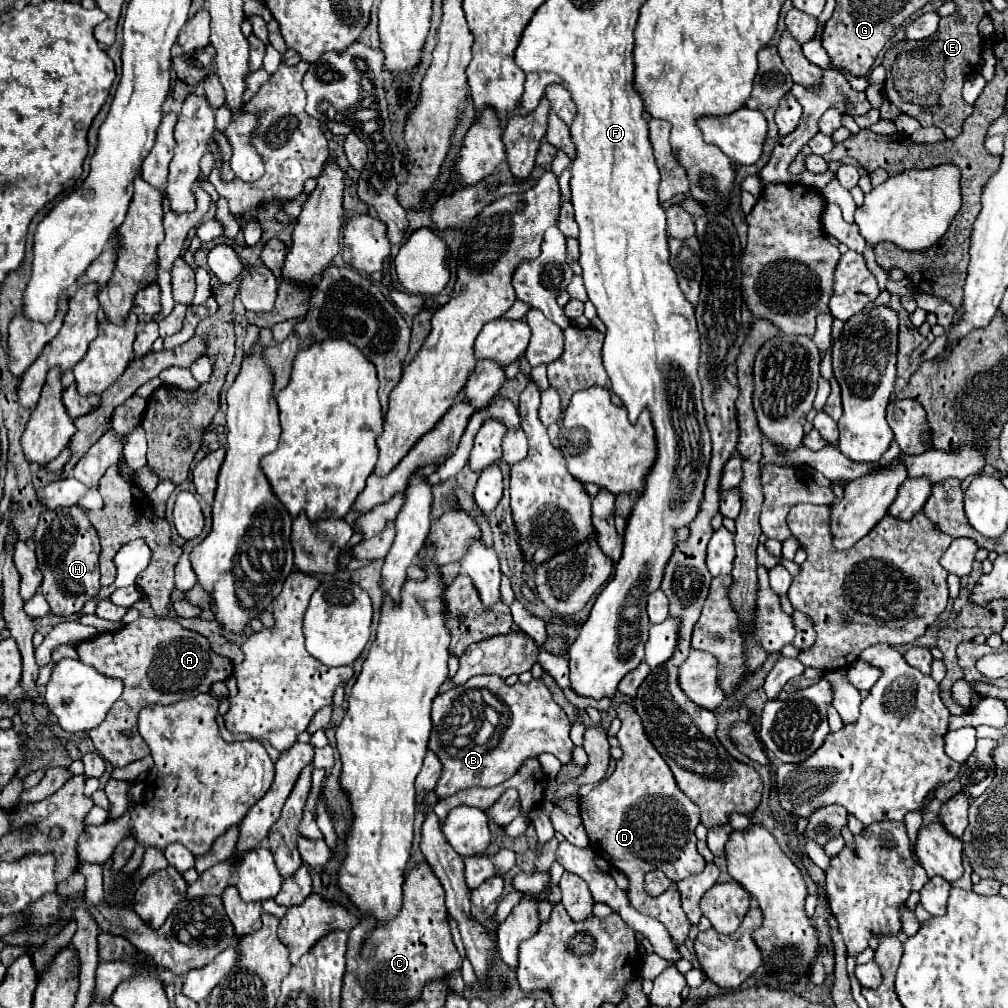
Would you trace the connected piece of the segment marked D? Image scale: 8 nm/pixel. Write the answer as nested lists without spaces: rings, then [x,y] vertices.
[[[620,702],[616,706],[616,718],[622,722],[616,738],[620,740],[624,756],[616,762],[616,770],[606,782],[600,782],[588,796],[580,798],[580,818],[584,820],[590,848],[628,878],[626,894],[630,904],[640,914],[662,922],[670,932],[674,946],[682,946],[692,924],[680,906],[676,886],[670,886],[664,894],[652,898],[644,890],[644,876],[652,870],[662,870],[672,882],[678,882],[684,876],[704,870],[706,860],[696,848],[698,838],[694,834],[694,828],[700,824],[700,810],[676,786],[672,770],[646,738],[646,730],[634,706]]]

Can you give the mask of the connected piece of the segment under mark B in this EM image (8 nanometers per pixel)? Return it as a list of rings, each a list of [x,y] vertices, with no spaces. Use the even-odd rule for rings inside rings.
[[[474,676],[466,684],[438,694],[432,702],[432,734],[428,748],[436,752],[444,766],[434,792],[438,798],[446,798],[472,786],[498,786],[514,776],[526,758],[538,756],[542,752],[550,752],[562,764],[568,764],[574,748],[568,732],[570,720],[554,702],[552,692],[544,686],[542,678],[536,678],[530,684],[516,682],[508,686],[498,676]],[[476,688],[490,690],[506,708],[488,706],[484,698],[476,696]],[[486,720],[494,726],[494,730],[498,730],[492,734],[492,740],[490,736],[480,736]]]

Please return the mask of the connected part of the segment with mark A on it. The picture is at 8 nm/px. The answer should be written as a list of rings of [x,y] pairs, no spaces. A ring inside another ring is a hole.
[[[140,616],[136,622],[126,624],[122,630],[98,632],[96,636],[76,644],[78,658],[92,664],[98,672],[124,680],[124,692],[118,702],[108,710],[106,720],[90,730],[90,738],[114,768],[126,768],[130,762],[142,760],[148,754],[148,746],[138,734],[138,714],[152,704],[172,704],[196,694],[208,694],[214,682],[226,682],[232,676],[232,662],[226,656],[216,654],[210,642],[198,632],[182,628],[172,620],[156,620]],[[122,730],[130,732],[130,738],[122,736]]]

